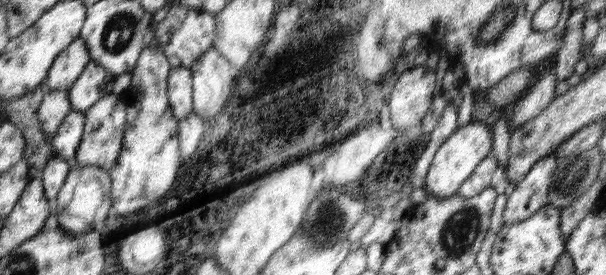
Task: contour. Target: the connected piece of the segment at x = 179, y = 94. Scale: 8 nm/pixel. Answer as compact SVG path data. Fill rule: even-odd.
M173 68L168 79L168 101L173 116L181 121L192 112L192 72L190 68Z

